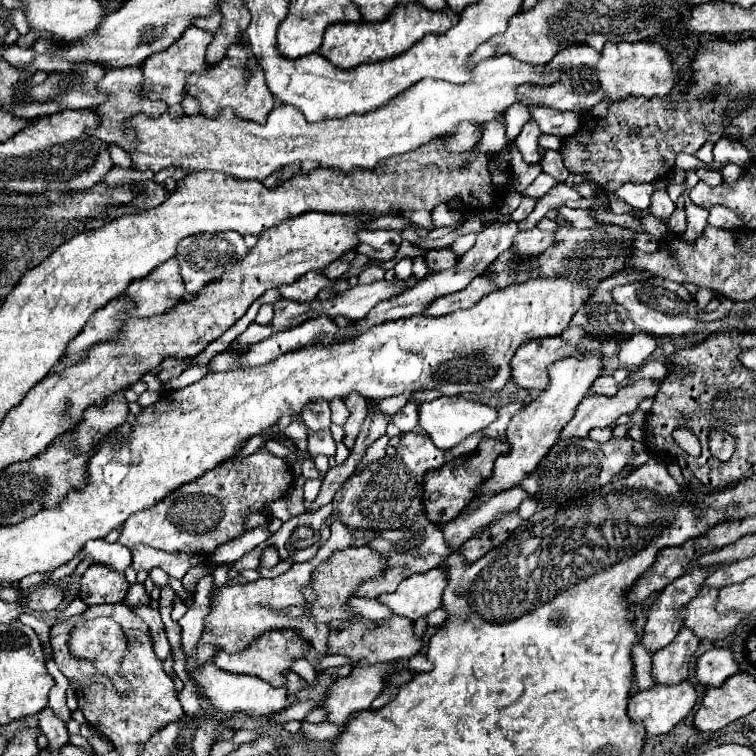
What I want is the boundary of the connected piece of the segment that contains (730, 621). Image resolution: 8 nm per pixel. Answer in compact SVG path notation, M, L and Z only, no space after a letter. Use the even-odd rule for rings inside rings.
M702 587L698 595L686 605L686 617L682 621L698 639L720 641L726 639L738 623L742 621L742 613L726 613L720 615L714 611L714 603L718 599L718 589Z

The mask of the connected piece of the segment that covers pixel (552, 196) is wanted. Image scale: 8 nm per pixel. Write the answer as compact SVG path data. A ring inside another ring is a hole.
M558 183L558 185L552 187L542 199L538 199L538 203L536 203L532 213L521 222L522 227L520 227L520 231L536 227L536 223L538 223L550 209L554 209L554 207L566 203L566 201L578 201L578 199L580 199L580 193L578 193L574 187L570 187L570 185L566 185L566 183Z

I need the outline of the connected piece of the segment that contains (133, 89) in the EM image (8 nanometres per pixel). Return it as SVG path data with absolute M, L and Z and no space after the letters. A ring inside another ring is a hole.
M126 67L126 69L108 69L106 75L98 81L98 91L104 93L108 99L106 103L98 105L98 117L100 117L100 125L94 129L88 129L88 133L104 143L116 143L122 149L128 149L134 145L134 131L126 131L124 129L124 121L132 119L138 113L146 113L148 117L160 117L160 113L164 113L164 103L160 101L150 101L146 99L140 91L138 91L138 81L142 81L142 71L134 69L134 67Z

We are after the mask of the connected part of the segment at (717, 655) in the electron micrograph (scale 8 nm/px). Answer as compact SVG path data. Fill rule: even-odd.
M714 647L696 661L696 683L700 685L720 687L734 673L738 673L738 665L726 647Z

